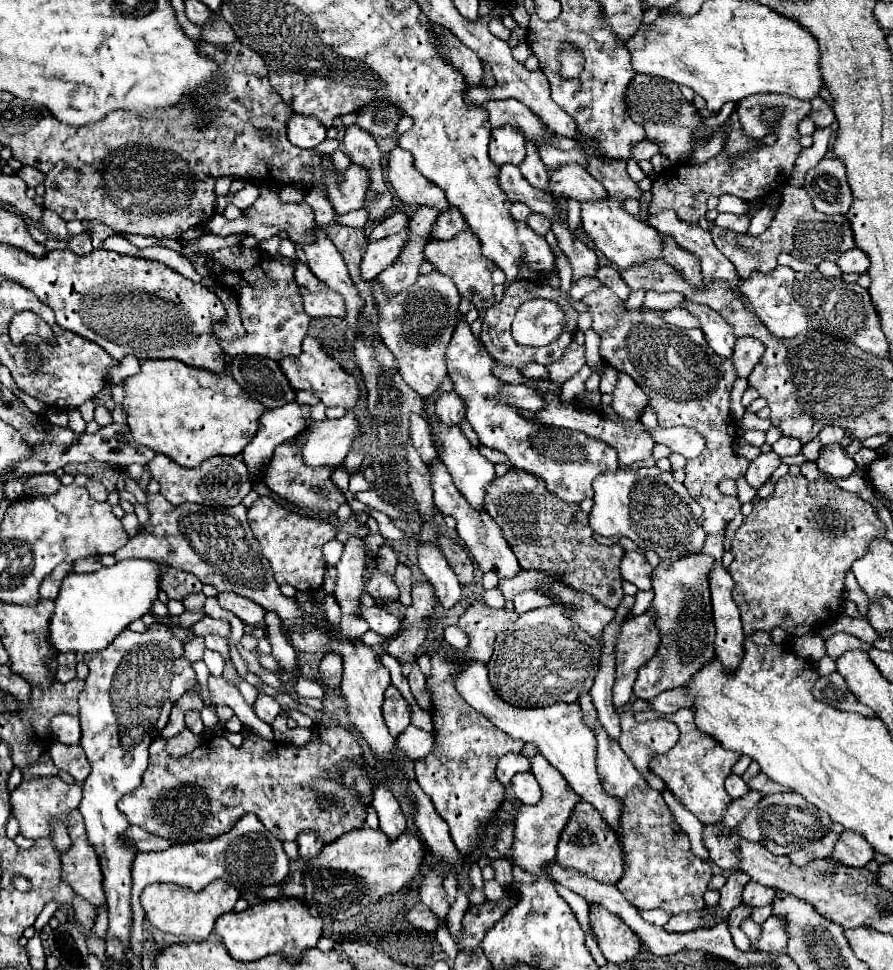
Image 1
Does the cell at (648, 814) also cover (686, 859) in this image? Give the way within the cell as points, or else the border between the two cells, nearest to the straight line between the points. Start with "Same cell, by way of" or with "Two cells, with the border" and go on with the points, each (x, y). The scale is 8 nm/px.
Same cell, by way of (645, 831)

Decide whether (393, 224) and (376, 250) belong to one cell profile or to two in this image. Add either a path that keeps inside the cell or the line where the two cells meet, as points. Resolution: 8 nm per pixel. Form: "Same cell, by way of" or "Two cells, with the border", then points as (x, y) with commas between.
Two cells, with the border (369, 239), (379, 240), (380, 238), (387, 238), (391, 235), (396, 235), (397, 233), (406, 230)

